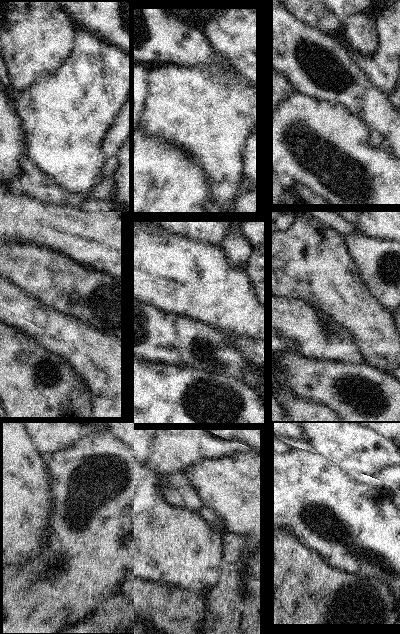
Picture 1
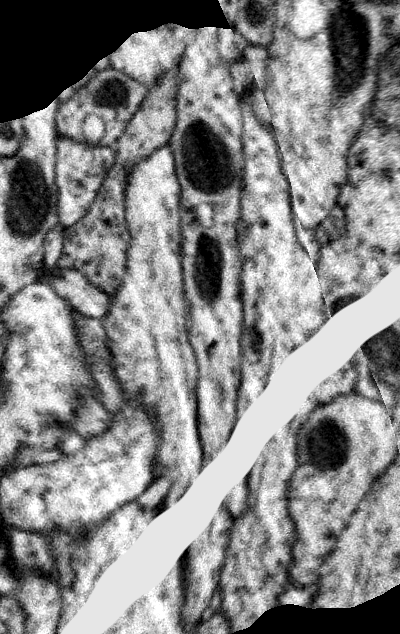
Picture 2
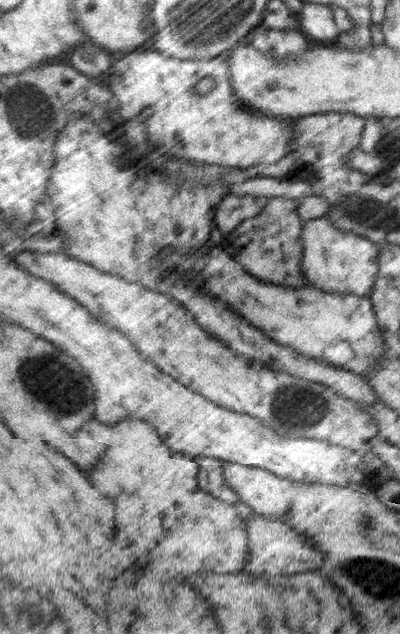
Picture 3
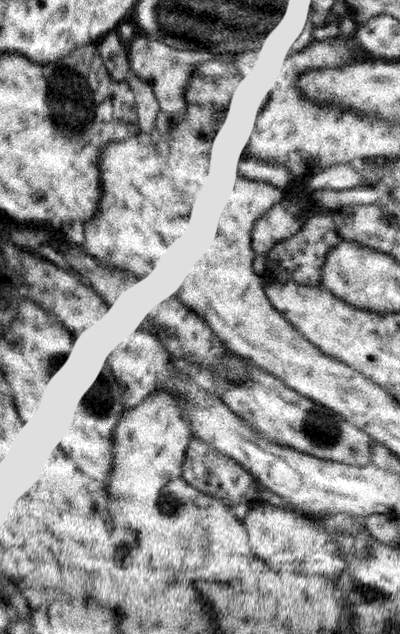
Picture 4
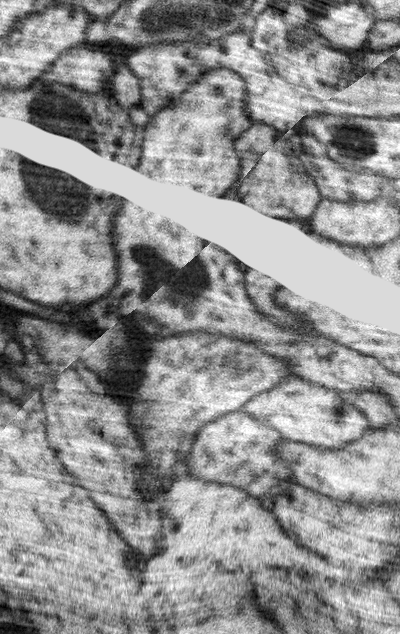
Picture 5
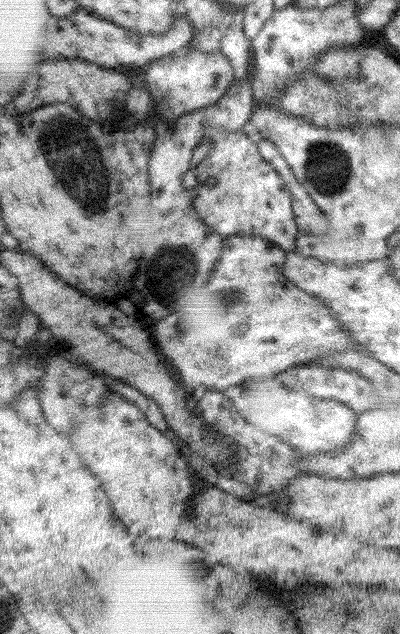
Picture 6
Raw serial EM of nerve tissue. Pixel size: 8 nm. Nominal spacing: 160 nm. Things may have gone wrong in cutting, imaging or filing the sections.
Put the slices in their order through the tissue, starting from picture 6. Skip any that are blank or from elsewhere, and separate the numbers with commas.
6, 5, 4, 3, 2, 1

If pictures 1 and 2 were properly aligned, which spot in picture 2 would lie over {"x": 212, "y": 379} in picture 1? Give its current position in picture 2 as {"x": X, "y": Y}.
{"x": 233, "y": 270}

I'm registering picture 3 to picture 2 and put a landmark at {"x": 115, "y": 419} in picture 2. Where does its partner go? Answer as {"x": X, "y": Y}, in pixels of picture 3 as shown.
{"x": 128, "y": 188}

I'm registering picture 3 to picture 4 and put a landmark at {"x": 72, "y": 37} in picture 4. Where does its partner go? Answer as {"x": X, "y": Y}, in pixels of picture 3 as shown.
{"x": 28, "y": 57}

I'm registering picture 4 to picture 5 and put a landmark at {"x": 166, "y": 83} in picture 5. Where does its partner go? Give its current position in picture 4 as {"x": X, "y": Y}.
{"x": 167, "y": 75}

